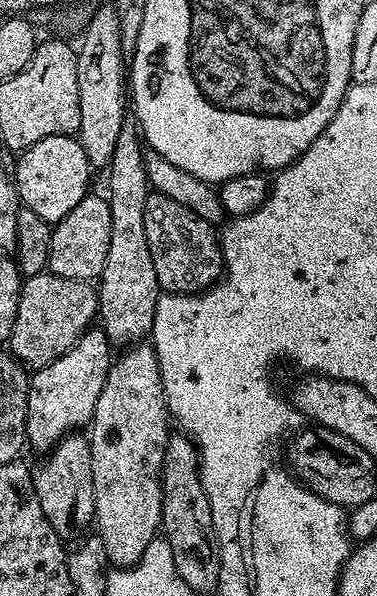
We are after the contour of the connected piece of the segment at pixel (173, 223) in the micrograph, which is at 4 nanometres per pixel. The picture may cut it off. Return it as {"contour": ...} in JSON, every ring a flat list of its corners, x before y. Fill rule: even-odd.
{"contour":[[148,193,145,200,145,240,149,240,149,256,153,256,153,268,157,272,160,291,169,294,198,294,214,286,223,276,223,247,216,227,201,220,201,216,185,208,185,204,169,200,169,196]]}

